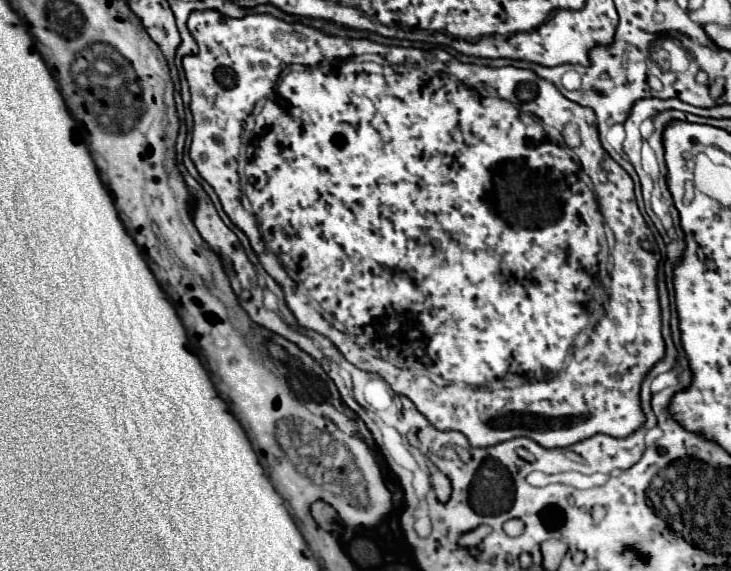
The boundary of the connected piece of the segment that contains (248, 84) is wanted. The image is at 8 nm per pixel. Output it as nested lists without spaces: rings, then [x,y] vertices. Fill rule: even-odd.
[[[205,9],[205,11],[193,11],[193,13],[191,13],[191,15],[189,15],[189,21],[187,21],[187,27],[189,27],[189,31],[191,31],[191,35],[193,35],[193,37],[195,37],[195,41],[197,41],[197,45],[199,45],[199,53],[195,53],[195,55],[185,55],[185,57],[183,57],[183,69],[185,69],[185,77],[187,77],[187,83],[189,83],[189,89],[191,89],[191,105],[189,105],[189,107],[191,107],[191,113],[193,113],[193,121],[195,121],[195,123],[193,123],[193,139],[191,139],[191,147],[189,147],[189,157],[191,157],[191,161],[193,161],[193,163],[195,163],[195,167],[197,167],[197,171],[199,171],[199,175],[201,175],[201,177],[203,177],[203,179],[205,179],[205,181],[207,181],[207,183],[209,183],[209,185],[211,185],[211,187],[213,187],[213,189],[215,189],[215,193],[217,193],[217,197],[219,197],[219,201],[221,201],[221,205],[223,205],[223,211],[225,211],[225,213],[227,213],[227,217],[229,217],[229,219],[231,219],[231,223],[235,223],[235,225],[237,225],[237,227],[239,227],[239,229],[241,229],[241,231],[243,231],[243,233],[245,233],[245,235],[247,235],[247,237],[249,237],[249,243],[251,243],[251,247],[253,247],[253,251],[255,251],[255,255],[257,255],[257,259],[259,259],[259,261],[261,261],[261,265],[263,265],[263,267],[265,267],[265,271],[267,271],[267,273],[269,273],[269,275],[271,275],[271,277],[273,277],[273,279],[275,279],[275,281],[277,281],[277,283],[279,283],[279,285],[281,285],[281,289],[283,289],[283,293],[285,293],[285,303],[287,303],[287,307],[289,307],[289,309],[291,309],[291,313],[293,313],[293,315],[295,315],[295,319],[297,319],[297,323],[299,323],[299,325],[301,325],[301,327],[305,327],[305,329],[313,329],[313,331],[317,331],[317,333],[321,333],[321,335],[325,335],[325,337],[327,337],[327,339],[331,339],[331,341],[333,341],[333,345],[335,345],[335,347],[337,347],[337,349],[339,349],[339,351],[341,351],[341,353],[343,353],[343,357],[345,357],[345,359],[347,359],[347,361],[349,361],[349,363],[353,363],[353,365],[355,365],[355,367],[357,367],[357,369],[363,369],[363,371],[369,371],[369,373],[377,373],[377,375],[379,375],[379,377],[381,377],[381,379],[385,379],[385,381],[387,381],[387,383],[389,383],[389,385],[391,385],[391,389],[393,389],[393,391],[395,391],[395,393],[397,393],[397,395],[405,395],[405,397],[409,397],[409,399],[411,399],[411,401],[413,401],[413,405],[415,405],[415,407],[417,407],[417,411],[419,411],[419,413],[421,413],[421,415],[425,415],[425,419],[427,419],[427,421],[429,421],[429,423],[431,423],[431,425],[433,425],[433,427],[435,427],[435,429],[439,429],[439,431],[459,431],[459,433],[463,433],[463,435],[465,435],[465,437],[467,437],[467,439],[469,439],[469,443],[471,443],[471,447],[491,447],[491,445],[497,445],[497,443],[503,443],[503,441],[509,441],[509,439],[515,439],[515,437],[529,437],[529,439],[533,439],[533,441],[535,441],[535,443],[539,443],[539,445],[541,445],[541,447],[545,447],[545,449],[555,449],[555,447],[569,447],[569,445],[573,445],[573,443],[577,443],[577,441],[583,441],[583,439],[589,439],[589,437],[593,437],[593,435],[597,435],[597,433],[603,433],[603,435],[611,435],[611,437],[619,437],[619,439],[621,439],[621,437],[627,437],[627,435],[631,435],[631,433],[635,433],[635,431],[637,431],[637,429],[639,429],[639,427],[643,427],[643,423],[645,423],[645,415],[643,415],[643,409],[641,409],[641,399],[639,399],[639,391],[641,391],[641,383],[643,383],[643,379],[645,379],[645,375],[647,375],[647,373],[649,373],[649,371],[651,371],[651,369],[653,369],[653,365],[655,365],[655,363],[657,363],[657,361],[661,361],[661,359],[663,359],[663,357],[665,357],[665,341],[663,341],[663,335],[661,335],[661,307],[659,307],[659,291],[657,291],[657,265],[659,265],[659,259],[661,259],[661,255],[659,255],[659,247],[657,247],[657,241],[655,241],[655,237],[653,237],[653,233],[651,233],[651,229],[649,229],[649,227],[647,227],[647,223],[645,223],[645,219],[643,219],[643,215],[641,215],[641,211],[639,211],[639,207],[637,207],[637,201],[635,201],[635,193],[633,193],[633,179],[631,179],[631,177],[629,177],[629,175],[627,175],[627,171],[625,171],[625,169],[623,169],[623,167],[621,167],[621,165],[617,165],[617,163],[615,163],[615,161],[613,161],[613,159],[611,159],[611,155],[609,155],[609,153],[607,153],[607,151],[605,151],[605,149],[603,149],[603,147],[601,147],[601,141],[599,141],[599,133],[597,133],[597,117],[595,117],[595,113],[593,113],[593,109],[589,109],[589,107],[583,107],[583,105],[579,105],[579,103],[573,103],[573,101],[569,101],[569,99],[567,99],[567,97],[565,97],[565,95],[561,95],[561,91],[559,91],[559,89],[557,89],[557,87],[555,87],[555,85],[553,85],[553,83],[551,83],[551,81],[545,81],[545,79],[541,79],[541,77],[539,77],[539,75],[537,75],[537,73],[533,73],[533,71],[531,71],[531,69],[517,69],[517,67],[511,67],[511,65],[507,65],[507,67],[485,67],[485,65],[471,65],[471,63],[461,63],[461,61],[457,61],[457,59],[455,59],[455,57],[453,57],[453,55],[449,55],[449,53],[447,53],[447,51],[443,51],[443,49],[431,49],[431,51],[423,51],[423,49],[417,49],[417,47],[389,47],[389,45],[381,45],[381,43],[375,43],[375,41],[369,41],[369,39],[345,39],[345,37],[335,37],[335,35],[327,35],[327,33],[323,33],[323,31],[319,31],[319,29],[315,29],[315,27],[309,27],[309,25],[303,25],[303,23],[287,23],[287,21],[283,21],[283,19],[277,19],[277,17],[273,17],[273,15],[267,15],[267,13],[265,13],[265,15],[245,15],[245,17],[241,17],[241,19],[233,19],[233,17],[227,17],[227,15],[223,15],[223,13],[219,13],[219,11],[211,11],[211,9]],[[363,53],[379,53],[379,55],[383,55],[383,57],[385,57],[385,59],[387,59],[387,61],[393,61],[393,63],[401,63],[401,61],[413,61],[413,63],[437,63],[437,69],[445,69],[445,71],[447,71],[447,73],[445,73],[445,71],[435,71],[435,75],[431,75],[431,77],[429,77],[429,75],[427,75],[427,73],[425,73],[425,71],[421,71],[421,69],[431,69],[431,65],[429,65],[429,67],[421,67],[421,65],[413,65],[413,63],[401,63],[401,65],[393,65],[393,63],[389,63],[389,65],[379,65],[379,63],[373,63],[373,61],[355,61],[355,59],[353,59],[353,57],[355,57],[355,55],[363,55]],[[291,63],[299,63],[299,65],[305,65],[305,71],[289,71],[289,73],[287,73],[287,75],[285,75],[285,77],[283,77],[283,79],[281,79],[281,83],[279,83],[279,85],[277,85],[277,95],[273,95],[273,93],[271,93],[271,91],[273,91],[273,87],[275,87],[275,83],[277,83],[277,79],[279,79],[279,73],[281,73],[281,71],[283,71],[283,67],[287,67],[287,65],[291,65]],[[261,97],[267,97],[267,101],[273,101],[273,107],[271,107],[271,103],[269,103],[269,105],[265,105],[265,107],[263,107],[263,111],[261,111],[261,113],[259,113],[259,115],[257,115],[257,117],[255,117],[255,129],[253,129],[253,139],[251,139],[251,143],[253,143],[253,147],[255,147],[255,151],[253,151],[253,157],[251,157],[251,161],[248,161],[248,159],[247,159],[247,158],[246,158],[246,154],[245,154],[245,153],[246,153],[246,149],[247,149],[247,148],[245,148],[245,147],[247,147],[247,146],[248,146],[248,144],[247,144],[247,142],[246,142],[246,141],[245,141],[245,139],[244,139],[244,138],[242,138],[242,137],[241,137],[241,133],[243,133],[243,125],[245,125],[245,119],[247,119],[247,115],[249,115],[249,113],[251,113],[251,111],[253,111],[253,105],[255,105],[255,103],[257,103],[257,101],[259,101],[259,99],[261,99]],[[533,115],[537,115],[537,117],[539,117],[539,119],[541,119],[541,121],[543,121],[543,123],[547,123],[547,125],[551,125],[551,127],[555,127],[555,129],[563,129],[563,125],[565,125],[565,123],[571,123],[571,121],[573,121],[573,123],[577,123],[577,125],[579,125],[579,135],[581,135],[581,145],[579,145],[579,147],[575,147],[575,153],[576,153],[576,156],[577,156],[577,157],[578,157],[578,159],[579,159],[579,161],[580,161],[580,163],[581,163],[581,166],[580,166],[580,164],[579,164],[579,162],[577,162],[577,161],[575,161],[575,159],[573,159],[573,157],[571,157],[571,155],[569,155],[569,153],[567,153],[567,149],[565,149],[565,147],[559,147],[559,145],[557,145],[557,141],[553,141],[553,139],[551,139],[551,137],[547,137],[547,133],[545,133],[545,129],[543,129],[543,127],[541,127],[541,125],[539,125],[539,123],[537,123],[537,121],[535,121],[535,117],[533,117]],[[586,173],[587,173],[587,174],[588,174],[588,175],[589,175],[589,177],[591,177],[591,179],[593,179],[593,185],[595,185],[595,187],[593,187],[593,191],[594,191],[594,193],[593,193],[593,191],[591,191],[591,187],[589,187],[589,185],[587,185],[587,183],[585,183],[585,181],[583,181],[583,179],[582,179],[582,177],[581,177],[581,176],[582,176],[582,175],[584,175],[584,174],[585,174],[585,175],[586,175]],[[237,177],[239,177],[239,179],[240,179],[240,181],[239,181],[239,183],[240,183],[240,188],[241,188],[241,191],[242,191],[242,193],[243,193],[243,197],[242,197],[242,200],[241,200],[241,201],[237,201],[237,197],[241,197],[241,193],[237,193]],[[343,249],[345,249],[345,251],[347,251],[347,257],[351,257],[351,259],[353,259],[353,265],[347,265],[347,267],[345,267],[345,265],[343,265]],[[591,279],[595,279],[595,282],[593,282],[593,283],[592,283],[592,287],[593,287],[593,286],[595,286],[595,285],[596,285],[596,283],[597,283],[597,285],[596,285],[596,286],[599,286],[599,287],[598,287],[598,289],[597,289],[597,291],[596,291],[596,292],[594,292],[594,293],[593,293],[593,297],[591,297]],[[606,280],[608,280],[608,281],[609,281],[609,287],[610,287],[610,280],[611,280],[611,289],[613,289],[613,293],[611,293],[611,299],[609,299],[609,301],[607,301],[607,305],[605,305],[605,309],[607,309],[607,315],[605,315],[605,317],[603,317],[603,319],[601,319],[601,321],[599,321],[599,325],[597,325],[597,327],[595,327],[595,329],[593,329],[593,328],[594,328],[594,326],[593,326],[593,327],[591,327],[591,326],[590,326],[590,328],[589,328],[589,326],[588,326],[588,327],[587,327],[587,325],[589,325],[589,311],[587,311],[587,307],[591,307],[591,306],[592,306],[592,302],[595,302],[595,303],[596,303],[596,304],[595,304],[595,306],[599,306],[599,307],[600,307],[600,287],[601,287],[601,288],[602,288],[602,289],[603,289],[603,290],[604,290],[604,282],[605,282],[605,281],[606,281]],[[362,333],[363,333],[363,341],[356,341],[356,338],[357,338],[357,336],[358,336],[358,335],[360,335],[360,334],[362,334]],[[345,334],[347,334],[347,335],[349,335],[349,337],[351,337],[351,336],[353,336],[353,337],[355,337],[355,343],[356,343],[356,344],[357,344],[357,345],[359,345],[359,346],[360,346],[360,347],[357,347],[357,345],[355,345],[355,343],[353,343],[353,341],[351,341],[351,339],[349,339],[349,337],[347,337],[347,335],[345,335]],[[369,344],[371,344],[371,346],[372,346],[372,347],[371,347],[371,348],[370,348],[370,349],[364,349],[364,348],[361,348],[361,347],[363,347],[363,346],[368,346],[368,345],[369,345]],[[521,377],[525,377],[525,379],[527,379],[527,381],[525,381],[525,383],[529,383],[529,385],[525,385],[525,383],[523,383],[523,385],[521,385],[521,389],[505,389],[505,387],[503,387],[503,389],[495,389],[495,391],[489,391],[489,389],[485,389],[485,387],[481,387],[481,385],[485,385],[485,383],[489,383],[489,381],[493,381],[493,380],[494,380],[494,379],[496,379],[496,378],[501,378],[501,379],[503,379],[503,381],[513,381],[513,379],[521,379]]]

